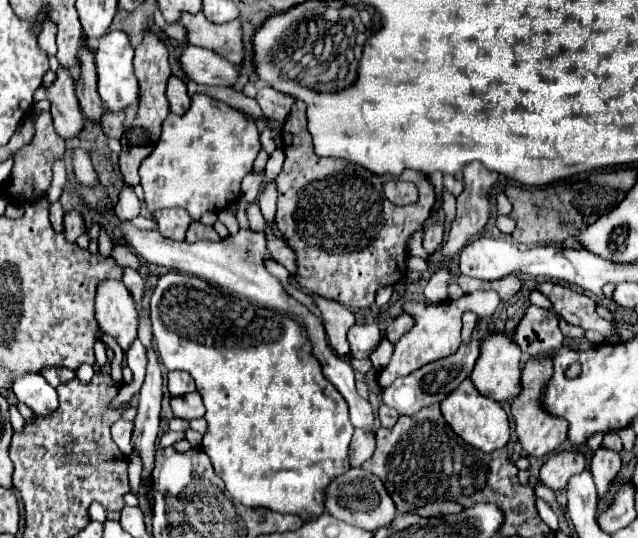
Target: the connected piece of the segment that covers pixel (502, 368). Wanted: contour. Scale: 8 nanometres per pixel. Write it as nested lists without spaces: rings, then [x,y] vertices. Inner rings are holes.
[[[503,331],[485,333],[485,337],[481,339],[479,359],[471,371],[473,385],[481,391],[481,395],[489,399],[511,401],[519,393],[519,359],[521,359],[521,349],[509,335],[505,335]]]

